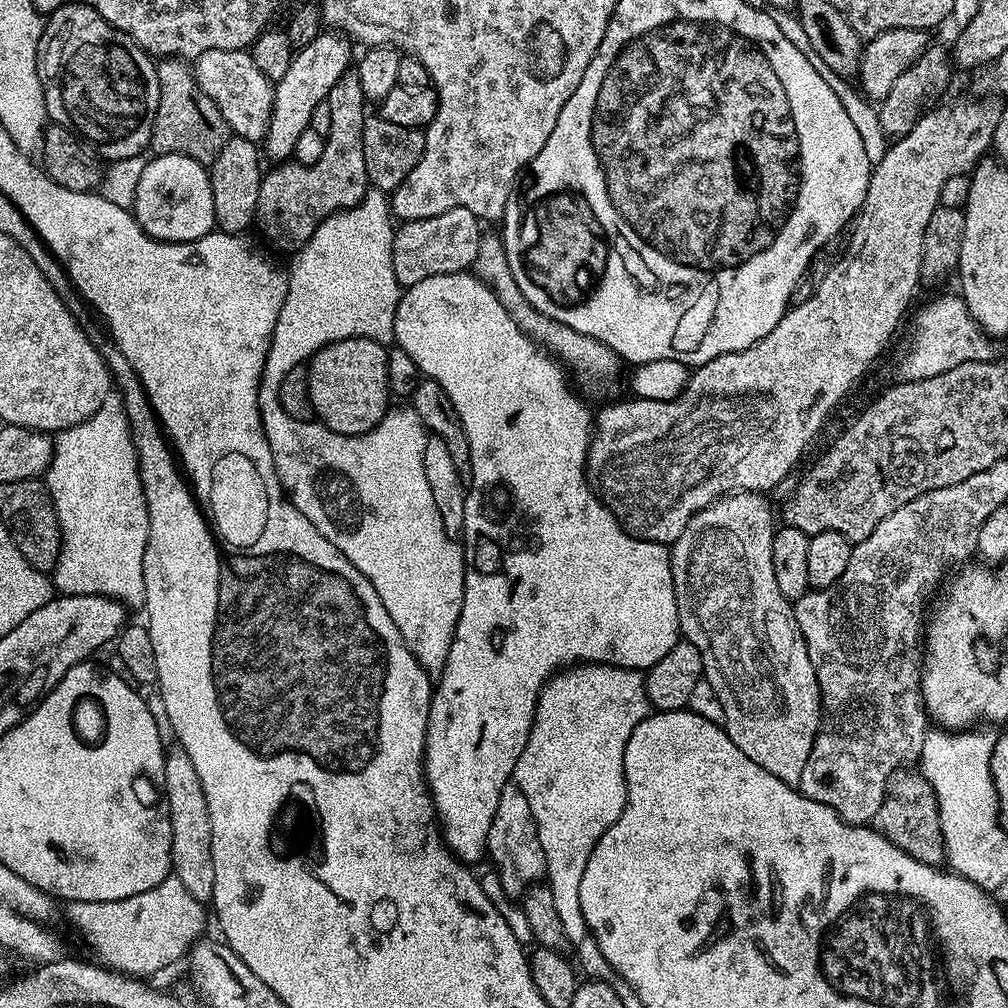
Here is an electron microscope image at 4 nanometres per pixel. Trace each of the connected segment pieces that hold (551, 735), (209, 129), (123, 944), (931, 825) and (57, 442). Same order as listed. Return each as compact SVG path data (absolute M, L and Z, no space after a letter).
M578 664L569 666L548 679L540 697L536 703L534 722L530 730L530 738L526 742L526 750L522 750L522 758L518 758L518 766L514 770L512 780L520 787L522 794L526 794L526 802L530 802L530 810L534 814L534 822L538 830L538 842L542 842L544 851L544 863L546 865L546 883L554 896L555 909L558 912L558 920L564 927L564 939L573 945L582 942L584 936L589 935L588 923L582 914L582 898L578 898L578 890L582 886L582 873L586 871L586 862L602 834L618 822L622 810L626 806L626 782L624 781L624 755L626 754L626 742L630 742L630 734L634 734L634 726L642 722L650 714L650 705L646 686L644 685L645 673L635 668L616 668L613 664Z
M164 58L157 63L156 73L160 79L158 110L154 114L151 151L158 156L182 154L198 163L210 166L222 146L226 146L230 129L222 110L198 86L195 71L179 58Z
M169 874L165 880L158 882L154 890L146 890L142 894L134 894L134 898L122 898L118 902L78 902L71 901L67 905L68 916L72 924L84 935L84 940L97 952L99 959L107 967L123 972L135 978L152 978L155 972L171 966L175 960L183 961L186 953L197 940L205 935L204 911L202 905L178 882L178 878Z
M897 770L888 780L888 793L870 821L871 827L881 832L898 850L918 858L918 862L940 866L945 863L944 835L940 811L934 790L924 773L919 770Z
M119 395L108 396L106 402L102 402L102 406L98 406L96 413L90 418L86 418L86 422L78 422L76 426L63 428L60 432L55 433L52 446L52 461L46 473L46 487L60 523L60 557L56 560L56 567L50 573L50 579L55 591L61 596L111 596L112 599L120 601L129 609L143 609L146 601L144 599L142 562L146 554L146 538L148 537L148 507L146 506L146 498L140 481L140 459L136 453L136 444L132 440L132 427L124 409L124 402Z

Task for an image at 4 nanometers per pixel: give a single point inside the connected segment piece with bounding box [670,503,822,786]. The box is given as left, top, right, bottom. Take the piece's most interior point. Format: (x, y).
(729, 605)

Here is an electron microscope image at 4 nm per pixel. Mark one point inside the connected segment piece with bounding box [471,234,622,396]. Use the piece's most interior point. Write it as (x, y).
(596, 365)

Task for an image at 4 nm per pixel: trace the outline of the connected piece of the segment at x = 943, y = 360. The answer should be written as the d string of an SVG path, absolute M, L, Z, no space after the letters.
M953 294L953 296L940 296L937 300L932 300L916 316L916 321L912 324L912 345L908 348L908 353L900 360L901 377L904 380L921 380L922 378L934 378L934 374L942 374L946 370L954 370L954 366L962 366L968 360L970 362L982 362L993 359L993 341L974 322L970 310L966 310L966 302L963 296Z

